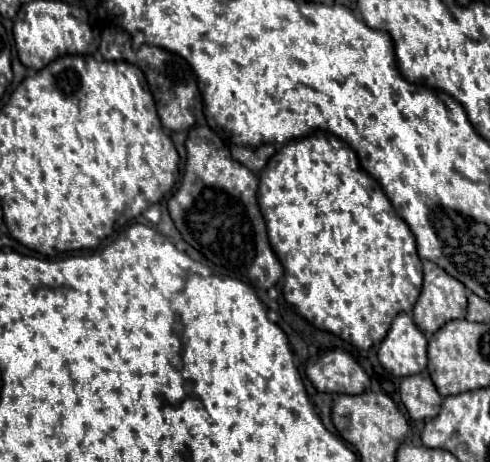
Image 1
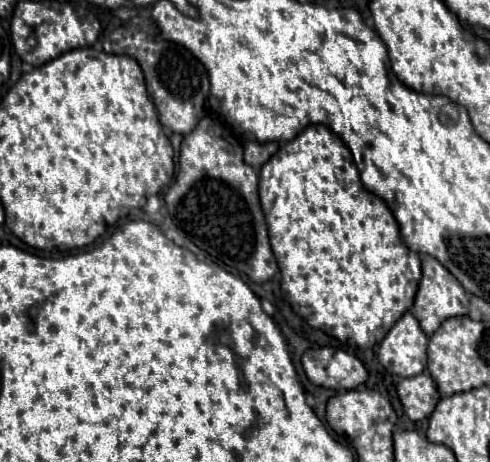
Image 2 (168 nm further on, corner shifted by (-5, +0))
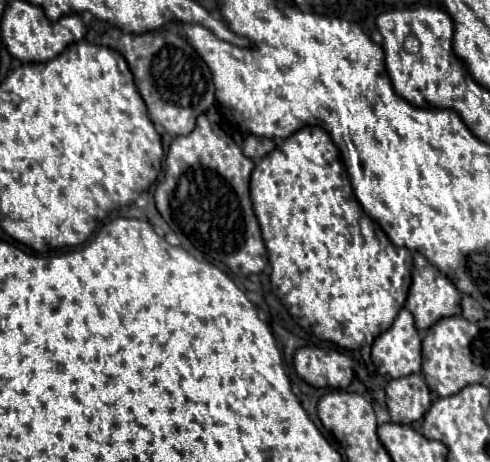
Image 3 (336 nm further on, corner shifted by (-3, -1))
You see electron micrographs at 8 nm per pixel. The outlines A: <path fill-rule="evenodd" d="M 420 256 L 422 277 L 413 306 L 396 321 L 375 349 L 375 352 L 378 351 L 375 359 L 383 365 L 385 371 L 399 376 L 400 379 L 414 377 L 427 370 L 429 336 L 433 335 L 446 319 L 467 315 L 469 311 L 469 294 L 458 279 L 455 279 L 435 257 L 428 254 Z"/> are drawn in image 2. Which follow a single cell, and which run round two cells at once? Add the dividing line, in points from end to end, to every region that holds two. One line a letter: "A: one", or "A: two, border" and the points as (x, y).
A: two, border (411, 310), (410, 312), (418, 322), (419, 327), (428, 336)

